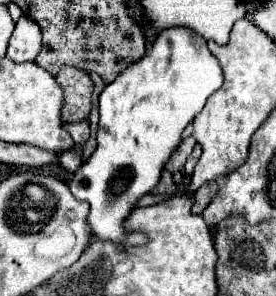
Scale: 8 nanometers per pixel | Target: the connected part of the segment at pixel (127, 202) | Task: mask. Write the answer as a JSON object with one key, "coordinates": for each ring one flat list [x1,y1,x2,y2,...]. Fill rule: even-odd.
{"coordinates":[[174,26,162,30,154,40,152,48,136,62,132,62,124,72,118,74,114,82,110,82,100,94,100,124,98,124,98,146,94,154,72,174,68,188,74,198,86,200,90,204,88,222,94,238,112,240,120,244,138,246,144,238,142,234,132,234,122,228,124,218,136,206,138,198,148,194,160,180,160,170,164,168,170,154,180,144,182,130,194,120,198,110,206,104,206,100,222,86,222,70,218,60,210,54,206,40,200,38,194,30,184,26],[116,182,124,182,124,190,112,192]]}

